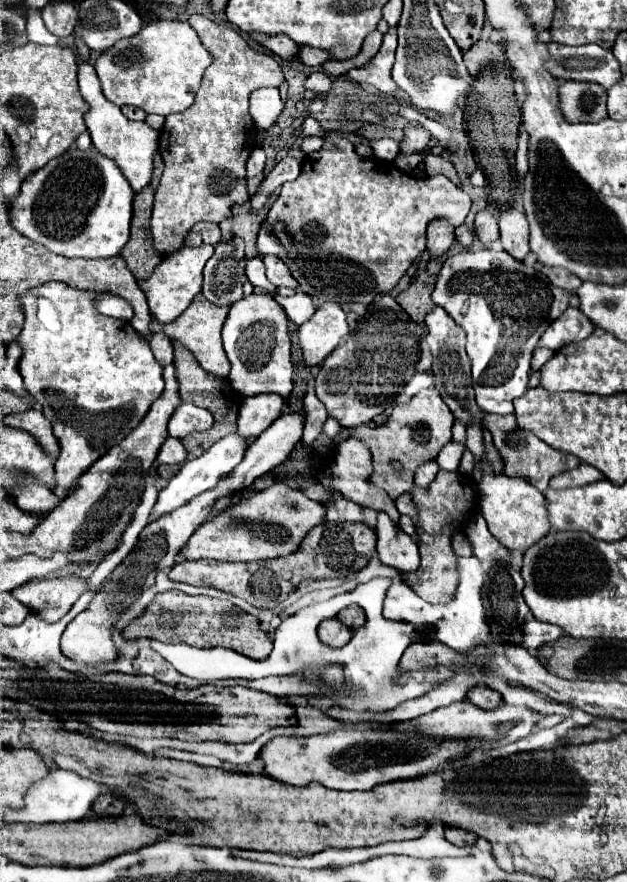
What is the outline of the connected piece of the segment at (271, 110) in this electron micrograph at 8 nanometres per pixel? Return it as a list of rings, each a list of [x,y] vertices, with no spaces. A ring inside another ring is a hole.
[[[261,87],[251,93],[251,117],[259,129],[269,129],[283,111],[279,89]]]

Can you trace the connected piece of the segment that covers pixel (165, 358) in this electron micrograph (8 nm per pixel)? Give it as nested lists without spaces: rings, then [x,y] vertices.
[[[155,333],[149,341],[149,345],[155,356],[155,359],[165,367],[169,363],[173,363],[174,350],[171,340],[163,333]]]

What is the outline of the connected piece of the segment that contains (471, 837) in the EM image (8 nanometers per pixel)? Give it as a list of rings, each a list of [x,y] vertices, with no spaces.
[[[445,827],[445,837],[447,841],[451,841],[457,847],[471,847],[477,841],[475,833],[463,831],[463,829],[455,829],[455,827]]]

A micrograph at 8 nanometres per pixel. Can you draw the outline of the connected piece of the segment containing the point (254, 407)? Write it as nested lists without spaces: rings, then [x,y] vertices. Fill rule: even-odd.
[[[263,393],[245,397],[239,407],[237,433],[245,439],[259,437],[279,415],[285,399],[277,393]]]

